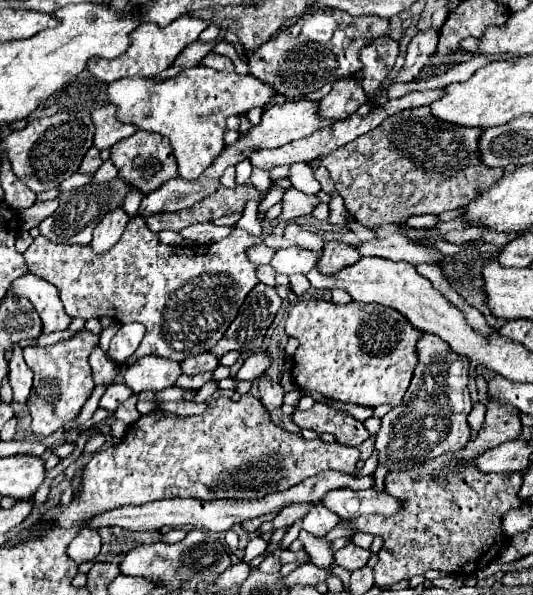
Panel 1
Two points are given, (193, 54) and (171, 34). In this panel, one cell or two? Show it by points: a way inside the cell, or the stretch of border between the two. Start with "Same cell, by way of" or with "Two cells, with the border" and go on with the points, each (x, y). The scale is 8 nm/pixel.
Two cells, with the border (153, 78), (156, 75), (159, 75), (168, 67), (170, 67), (174, 63), (178, 55), (188, 45), (191, 45), (192, 43), (195, 43), (198, 40)

